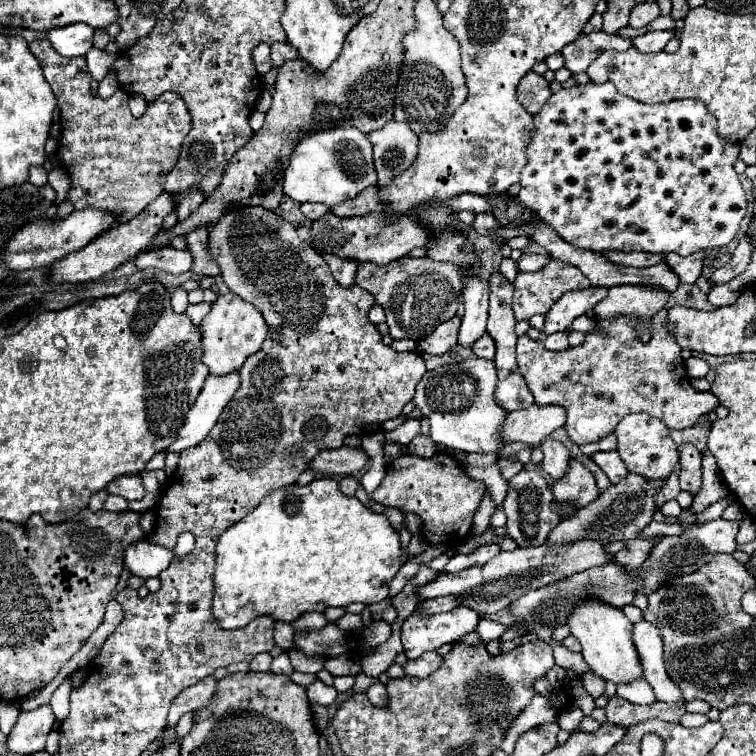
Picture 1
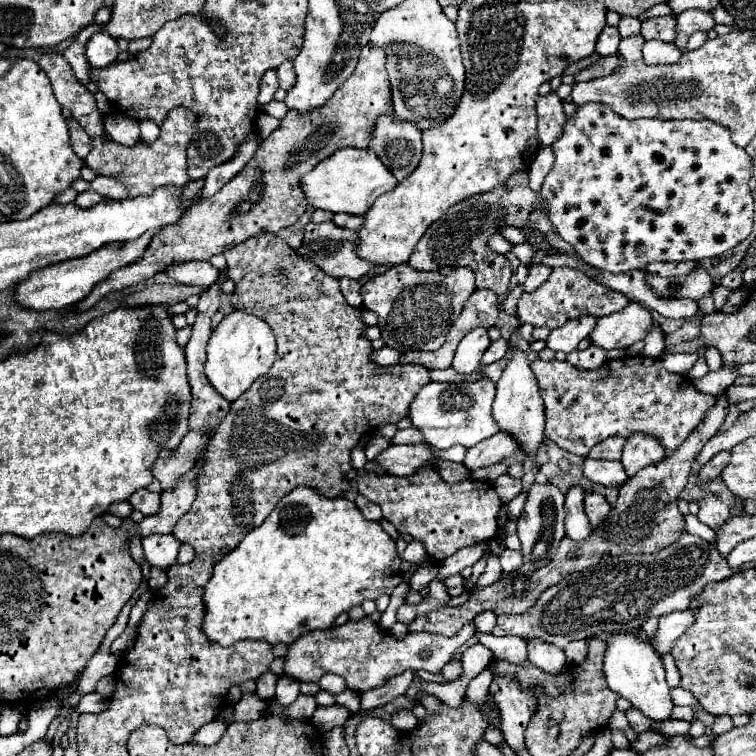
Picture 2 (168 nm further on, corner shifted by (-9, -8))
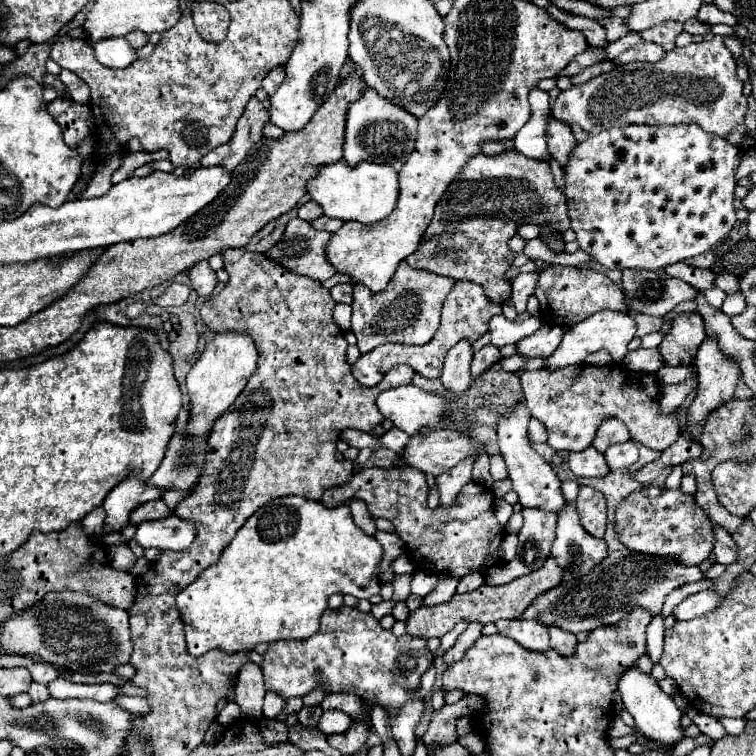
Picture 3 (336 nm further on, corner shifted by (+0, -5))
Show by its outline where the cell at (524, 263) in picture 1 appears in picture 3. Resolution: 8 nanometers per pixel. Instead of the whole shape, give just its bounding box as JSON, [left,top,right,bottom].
[511,270,539,312]

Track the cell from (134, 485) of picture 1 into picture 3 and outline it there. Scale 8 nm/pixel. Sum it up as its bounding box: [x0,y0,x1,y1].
[129,500,167,524]

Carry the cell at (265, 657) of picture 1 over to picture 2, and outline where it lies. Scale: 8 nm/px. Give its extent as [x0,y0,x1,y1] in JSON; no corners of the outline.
[256,671,278,701]

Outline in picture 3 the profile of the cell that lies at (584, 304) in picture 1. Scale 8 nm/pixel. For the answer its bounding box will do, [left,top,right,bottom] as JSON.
[517,324,565,358]

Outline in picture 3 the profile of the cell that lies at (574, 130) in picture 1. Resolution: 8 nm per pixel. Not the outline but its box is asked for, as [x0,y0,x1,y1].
[561,124,743,270]

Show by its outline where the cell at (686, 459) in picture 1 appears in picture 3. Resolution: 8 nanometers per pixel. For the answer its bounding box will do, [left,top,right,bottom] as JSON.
[713,522,737,564]

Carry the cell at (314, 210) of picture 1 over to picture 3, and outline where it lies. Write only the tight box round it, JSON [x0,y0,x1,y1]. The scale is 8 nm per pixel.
[299,202,323,220]

